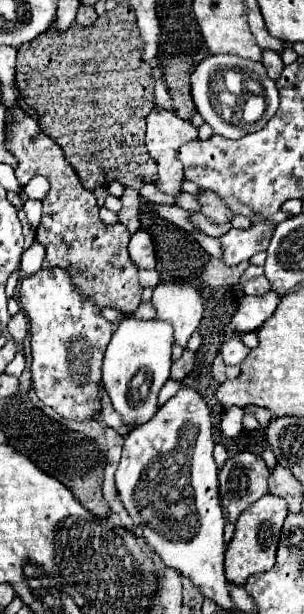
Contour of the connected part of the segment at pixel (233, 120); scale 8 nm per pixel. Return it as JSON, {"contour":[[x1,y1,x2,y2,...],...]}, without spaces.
{"contour":[[211,55,211,57,207,57,205,61,201,61,201,63,197,65,197,69,191,73,191,93,193,93,193,101,195,101,195,105,197,105,197,111,201,113,201,117,205,119,205,123,209,123,209,125,213,127,213,131,215,131,217,135,227,137,227,139,241,139,241,137,245,137,247,133,259,131,259,129,263,129,263,127,267,125,267,121,275,115,275,111,277,111,277,107,279,107,279,95,277,95,277,85,275,85,275,81,271,81,271,79,267,77,267,71,265,71,265,77,261,79,261,83,263,83,263,87,265,87,265,99,267,99,265,115,263,115,259,121,247,125,245,121,241,121,241,117,231,115,231,113,227,111,227,105,217,99,217,93,219,93,219,91,225,91,223,75,225,75,225,71,229,71,229,69,265,71,263,63,255,63,255,61,249,61,249,59,243,59,243,57,235,57,235,55]]}

